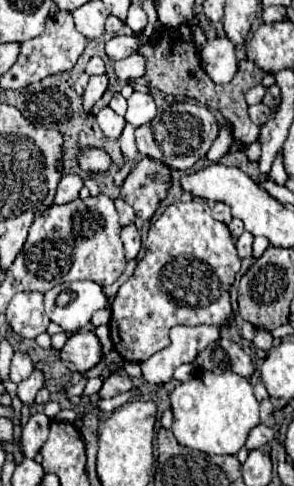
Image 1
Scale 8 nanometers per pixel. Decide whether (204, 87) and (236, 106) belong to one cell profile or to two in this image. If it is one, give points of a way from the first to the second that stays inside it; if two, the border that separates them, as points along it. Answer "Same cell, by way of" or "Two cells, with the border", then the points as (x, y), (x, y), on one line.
Same cell, by way of (231, 104)

